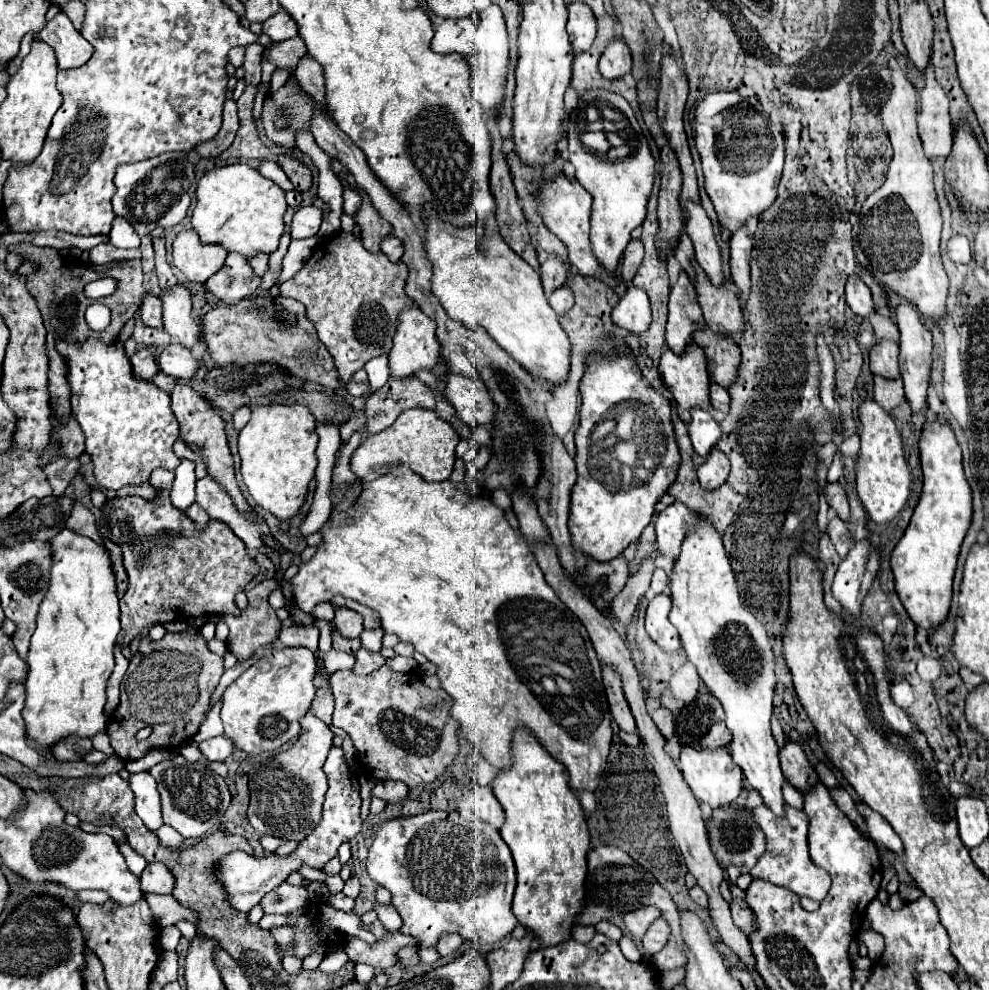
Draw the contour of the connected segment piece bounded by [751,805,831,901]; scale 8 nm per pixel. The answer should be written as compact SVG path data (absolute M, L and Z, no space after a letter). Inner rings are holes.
M761 805L761 807L753 809L753 815L755 815L759 827L765 831L767 851L761 855L757 865L751 869L751 875L755 879L765 879L769 883L781 885L781 887L797 893L799 897L805 895L805 897L821 901L831 887L831 879L829 879L827 871L821 871L821 867L817 869L817 865L813 865L813 861L809 859L809 849L807 849L809 819L807 819L805 811L787 807L785 817L777 817L777 815L773 815L773 811L769 811L765 805Z

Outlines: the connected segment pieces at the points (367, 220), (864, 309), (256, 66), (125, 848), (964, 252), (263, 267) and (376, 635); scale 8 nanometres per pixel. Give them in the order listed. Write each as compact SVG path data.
M361 195L361 197L363 197L363 205L357 213L357 223L363 229L363 247L367 251L379 253L381 241L391 235L391 225L385 219L381 219L381 215L375 211L367 195Z
M849 277L845 285L845 299L851 311L859 317L867 317L873 311L873 299L869 287L859 277Z
M253 43L247 47L245 53L245 85L253 85L257 87L261 83L261 53L263 53L263 45L261 43Z
M126 842L117 843L117 845L119 851L121 851L122 855L125 857L128 869L139 878L148 864L146 859L136 853Z
M957 235L949 241L949 249L947 249L949 257L955 263L969 263L971 261L971 249L969 249L969 239L963 235Z
M255 255L255 257L250 260L250 265L255 275L263 277L269 269L269 255Z
M363 629L359 635L361 645L371 651L381 651L381 637L383 637L381 629Z

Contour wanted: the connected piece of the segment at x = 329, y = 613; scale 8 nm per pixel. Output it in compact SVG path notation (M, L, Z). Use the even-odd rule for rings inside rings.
M322 602L318 604L311 612L311 615L317 619L325 619L332 621L335 617L334 606L330 602Z

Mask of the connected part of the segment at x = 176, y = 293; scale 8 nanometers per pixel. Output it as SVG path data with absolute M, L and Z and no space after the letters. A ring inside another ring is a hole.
M181 285L163 289L163 323L169 335L175 335L177 341L185 347L193 347L199 341L199 325L191 315L191 293Z

